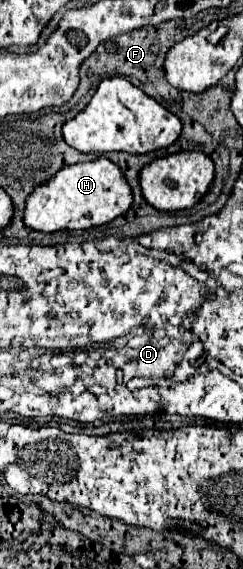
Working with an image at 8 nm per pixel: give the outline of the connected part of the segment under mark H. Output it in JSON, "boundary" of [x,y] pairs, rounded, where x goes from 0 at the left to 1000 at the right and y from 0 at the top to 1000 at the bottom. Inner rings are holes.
{"boundary":[[[399,278],[383,285],[325,285],[251,295],[210,316],[144,327],[136,337],[111,344],[95,390],[111,401],[152,408],[350,404],[457,390],[465,383],[514,376],[539,355],[539,330],[498,299],[457,281]]]}

